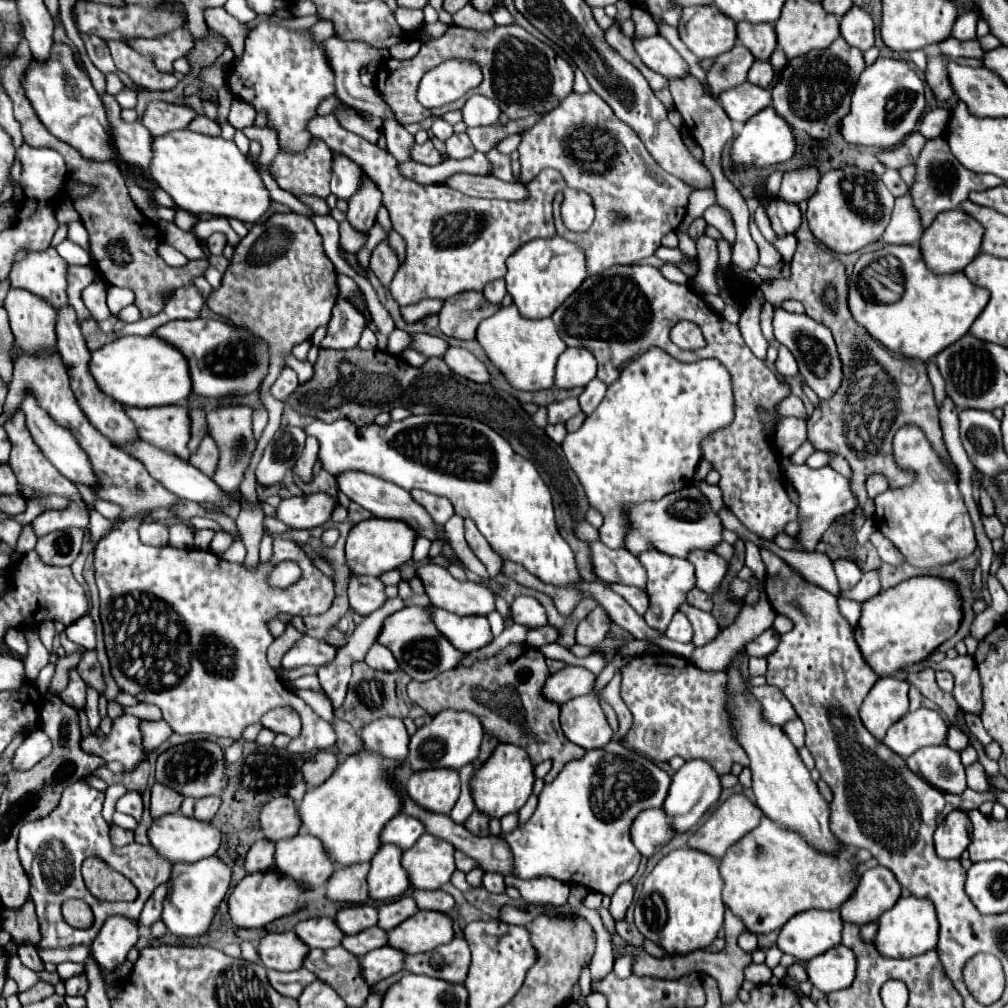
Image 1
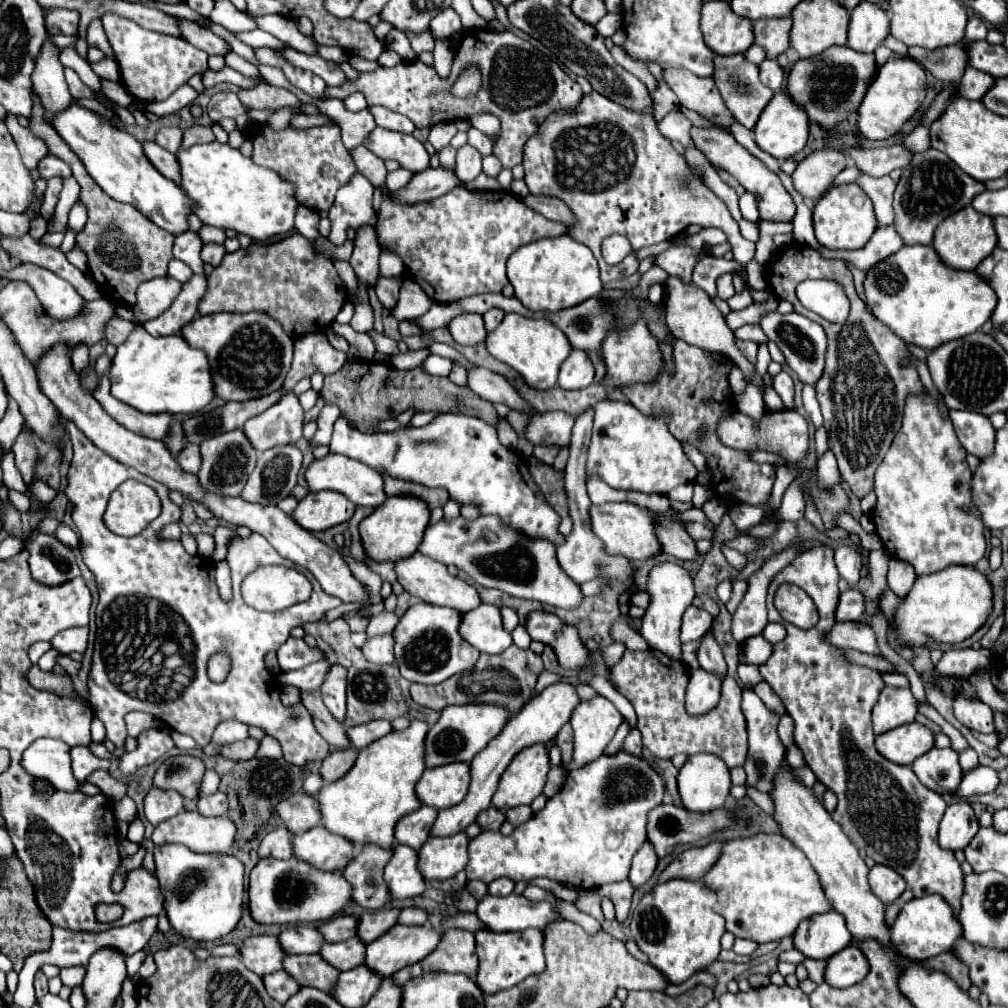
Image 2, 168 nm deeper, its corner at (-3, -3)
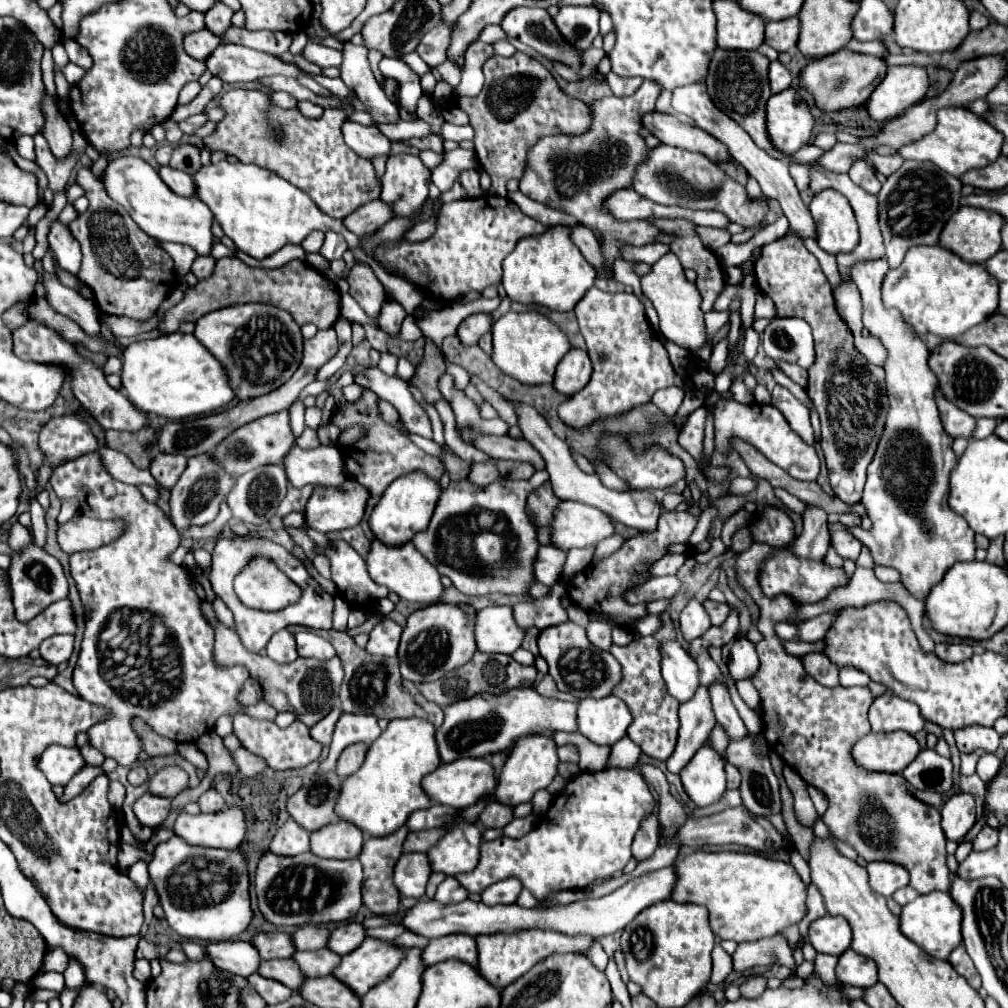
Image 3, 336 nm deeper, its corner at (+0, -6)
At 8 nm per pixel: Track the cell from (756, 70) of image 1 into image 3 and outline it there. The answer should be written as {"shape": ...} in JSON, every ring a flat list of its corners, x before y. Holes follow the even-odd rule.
{"shape":[[779,60,769,64,769,82,771,82,771,92,773,94,791,86,791,74,787,72,787,68]]}

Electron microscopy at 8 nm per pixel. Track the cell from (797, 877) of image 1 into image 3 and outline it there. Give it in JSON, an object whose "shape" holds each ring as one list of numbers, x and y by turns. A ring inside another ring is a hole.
{"shape":[[693,852,689,856,675,858,679,882,673,890,673,900,703,904,709,910,709,922,715,936,721,940,755,942,767,936,781,934,785,928,799,924,807,916,807,884,799,878,793,864,767,858,761,854,745,852]]}

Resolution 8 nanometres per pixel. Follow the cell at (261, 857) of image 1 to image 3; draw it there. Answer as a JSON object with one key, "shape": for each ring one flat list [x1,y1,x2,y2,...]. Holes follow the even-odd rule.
{"shape":[[287,820,273,836,269,850,279,856,297,856,309,850,309,832,305,832,295,820]]}

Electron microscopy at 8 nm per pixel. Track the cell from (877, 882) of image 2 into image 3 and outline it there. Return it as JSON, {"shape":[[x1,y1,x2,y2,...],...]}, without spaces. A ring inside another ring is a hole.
{"shape":[[869,862,867,872,869,872,869,886,885,898,891,898,895,890,905,888,909,884,909,874,899,864]]}

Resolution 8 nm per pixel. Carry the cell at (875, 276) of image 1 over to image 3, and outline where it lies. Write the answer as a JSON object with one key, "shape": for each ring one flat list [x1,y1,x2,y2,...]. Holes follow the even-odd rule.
{"shape":[[915,246,905,254,899,268,887,272,883,304,897,308,919,336,935,334,947,340,961,336,997,310,997,282,985,266,967,264,941,246]]}

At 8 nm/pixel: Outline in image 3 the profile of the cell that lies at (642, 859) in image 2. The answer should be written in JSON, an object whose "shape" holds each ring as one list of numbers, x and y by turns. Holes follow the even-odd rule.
{"shape":[[649,814,641,822,639,832,635,834,635,840,633,840,633,846,631,846,633,858,637,862,643,862,643,860,653,856,657,846,659,846,659,820,657,820,657,814]]}

